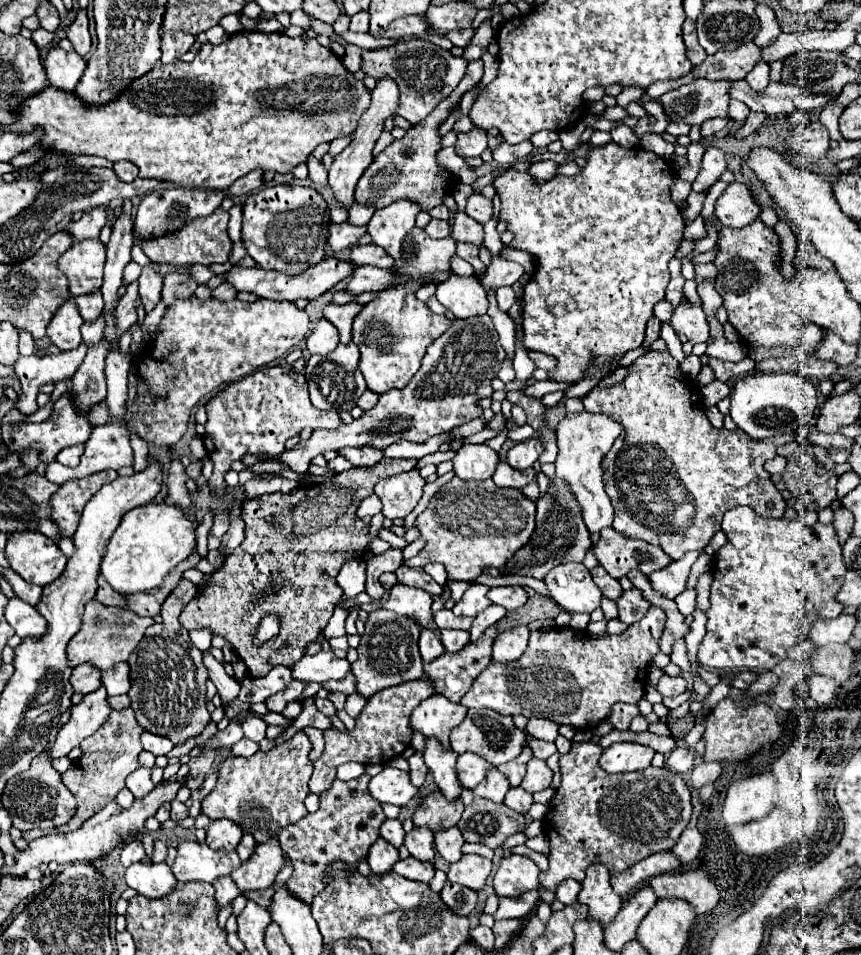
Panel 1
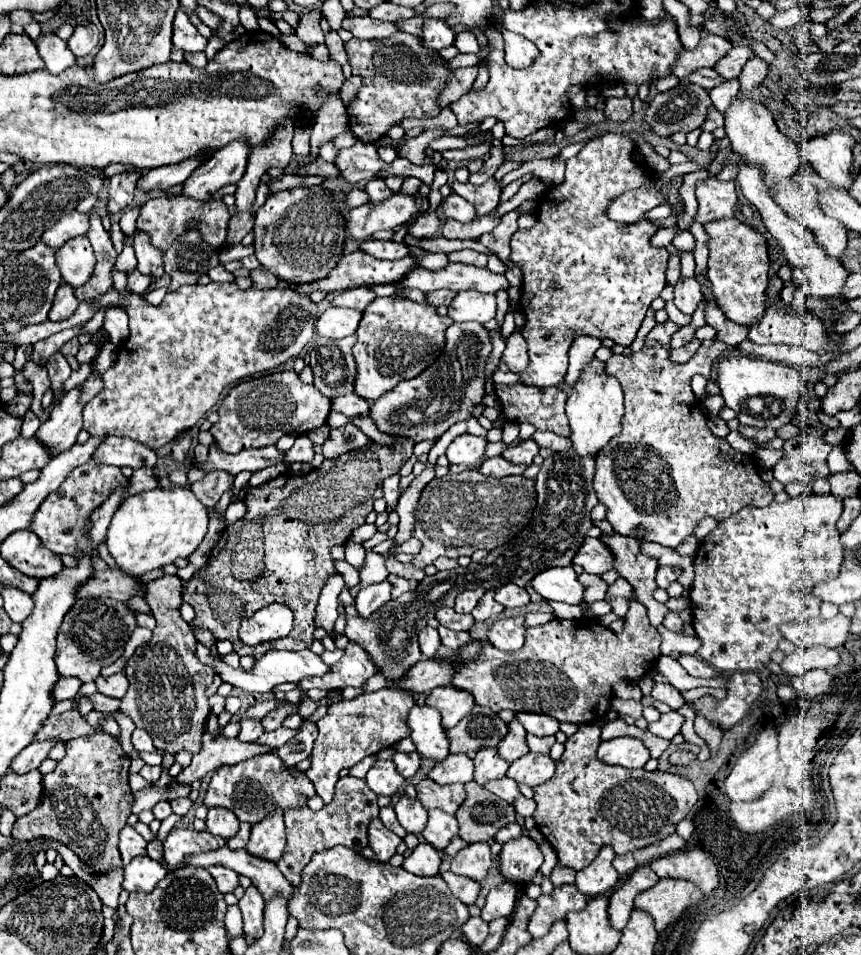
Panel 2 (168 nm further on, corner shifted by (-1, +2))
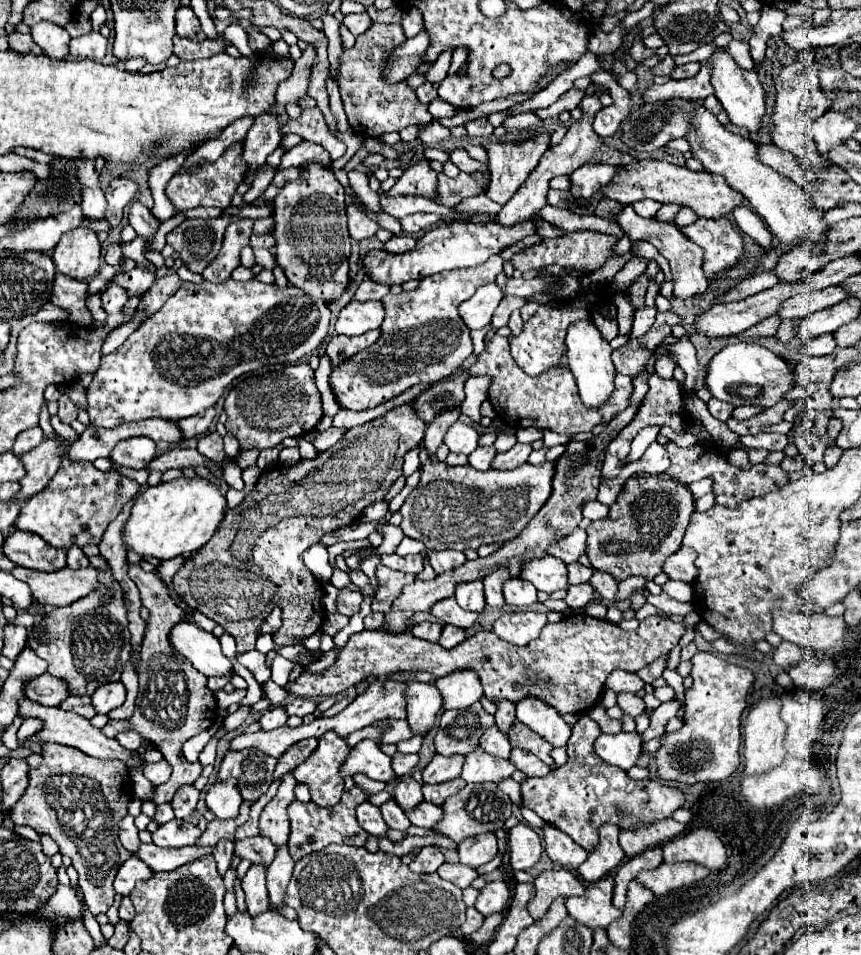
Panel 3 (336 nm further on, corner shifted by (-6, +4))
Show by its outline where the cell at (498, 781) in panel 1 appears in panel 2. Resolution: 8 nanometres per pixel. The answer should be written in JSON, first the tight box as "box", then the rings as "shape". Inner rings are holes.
{"box":[475,748,509,786],"shape":[[[483,748],[475,756],[475,782],[485,786],[491,780],[499,780],[507,774],[509,764],[493,748]]]}

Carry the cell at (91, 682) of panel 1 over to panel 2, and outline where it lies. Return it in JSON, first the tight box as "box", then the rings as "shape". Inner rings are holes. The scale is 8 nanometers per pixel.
{"box":[53,678,81,702],"shape":[[[61,678],[57,682],[57,686],[53,688],[53,696],[55,696],[55,702],[61,702],[61,700],[67,700],[67,698],[73,698],[79,694],[81,690],[81,682],[77,678]]]}

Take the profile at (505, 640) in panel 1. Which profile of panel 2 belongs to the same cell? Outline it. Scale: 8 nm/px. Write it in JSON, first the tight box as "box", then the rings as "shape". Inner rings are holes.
{"box":[489,616,525,650],"shape":[[[523,616],[501,618],[489,628],[489,642],[499,650],[519,650],[525,642]]]}

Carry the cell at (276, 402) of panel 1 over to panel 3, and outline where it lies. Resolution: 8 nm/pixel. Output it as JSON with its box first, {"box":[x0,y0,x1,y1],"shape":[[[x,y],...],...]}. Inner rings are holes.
{"box":[224,364,322,448],"shape":[[[296,364],[272,374],[264,372],[256,378],[246,378],[232,386],[224,410],[228,414],[226,430],[238,438],[240,448],[274,448],[288,436],[304,436],[312,432],[322,418],[322,402],[314,384],[314,370],[308,364]]]}

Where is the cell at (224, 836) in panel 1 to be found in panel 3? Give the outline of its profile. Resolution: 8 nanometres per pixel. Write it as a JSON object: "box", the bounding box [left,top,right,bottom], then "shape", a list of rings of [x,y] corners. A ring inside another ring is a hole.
{"box":[204,778,242,820],"shape":[[[218,778],[218,780],[210,782],[204,802],[216,814],[216,818],[222,818],[222,820],[236,818],[238,808],[242,804],[242,794],[240,794],[234,778],[228,778],[228,780]]]}

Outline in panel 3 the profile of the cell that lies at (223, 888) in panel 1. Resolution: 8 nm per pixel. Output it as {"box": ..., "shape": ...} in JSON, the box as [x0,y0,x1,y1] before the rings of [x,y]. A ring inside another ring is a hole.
{"box":[214,840,234,874],"shape":[[[220,840],[216,846],[214,846],[214,858],[218,862],[218,872],[224,874],[228,868],[230,868],[230,856],[234,852],[234,842],[230,840]]]}

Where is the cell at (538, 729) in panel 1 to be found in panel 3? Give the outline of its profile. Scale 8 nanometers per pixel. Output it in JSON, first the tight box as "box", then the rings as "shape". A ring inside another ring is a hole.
{"box":[516,698,570,748],"shape":[[[522,698],[522,702],[516,702],[516,718],[548,740],[554,748],[566,746],[570,738],[570,724],[566,724],[564,718],[540,698]]]}

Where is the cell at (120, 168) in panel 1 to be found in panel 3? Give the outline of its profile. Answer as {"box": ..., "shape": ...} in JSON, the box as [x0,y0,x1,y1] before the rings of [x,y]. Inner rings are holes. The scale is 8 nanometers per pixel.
{"box":[106,178,138,228],"shape":[[[114,178],[110,180],[108,188],[106,188],[106,220],[110,224],[110,228],[118,226],[122,222],[122,214],[124,208],[134,200],[138,186],[128,180],[128,178]]]}

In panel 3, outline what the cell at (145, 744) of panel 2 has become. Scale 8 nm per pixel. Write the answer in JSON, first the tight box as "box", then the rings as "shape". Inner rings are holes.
{"box":[116,730,142,750],"shape":[[[128,730],[128,732],[118,732],[116,736],[118,744],[124,746],[126,750],[138,750],[142,746],[142,736],[136,734],[134,730]]]}

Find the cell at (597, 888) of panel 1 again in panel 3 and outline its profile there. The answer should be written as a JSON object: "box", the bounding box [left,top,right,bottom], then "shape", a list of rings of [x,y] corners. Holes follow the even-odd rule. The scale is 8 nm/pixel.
{"box":[578,824,624,882],"shape":[[[602,824],[598,832],[600,832],[598,846],[588,854],[586,862],[578,868],[578,874],[586,882],[596,882],[596,880],[608,876],[624,860],[624,852],[618,844],[620,828],[612,826],[612,824]]]}

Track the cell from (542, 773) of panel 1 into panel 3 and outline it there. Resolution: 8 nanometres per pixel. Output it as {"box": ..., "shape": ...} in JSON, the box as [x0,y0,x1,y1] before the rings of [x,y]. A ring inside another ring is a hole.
{"box":[510,748,550,776],"shape":[[[514,748],[510,754],[510,762],[514,762],[514,766],[518,770],[522,770],[526,776],[546,776],[550,772],[550,766],[546,766],[542,760],[538,760],[534,754]]]}

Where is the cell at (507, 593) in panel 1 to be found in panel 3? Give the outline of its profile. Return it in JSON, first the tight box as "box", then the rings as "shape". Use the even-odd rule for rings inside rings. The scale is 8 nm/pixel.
{"box":[504,578,538,606],"shape":[[[510,578],[508,582],[504,582],[504,598],[512,606],[530,606],[530,604],[534,604],[536,594],[538,594],[538,590],[526,580]]]}

